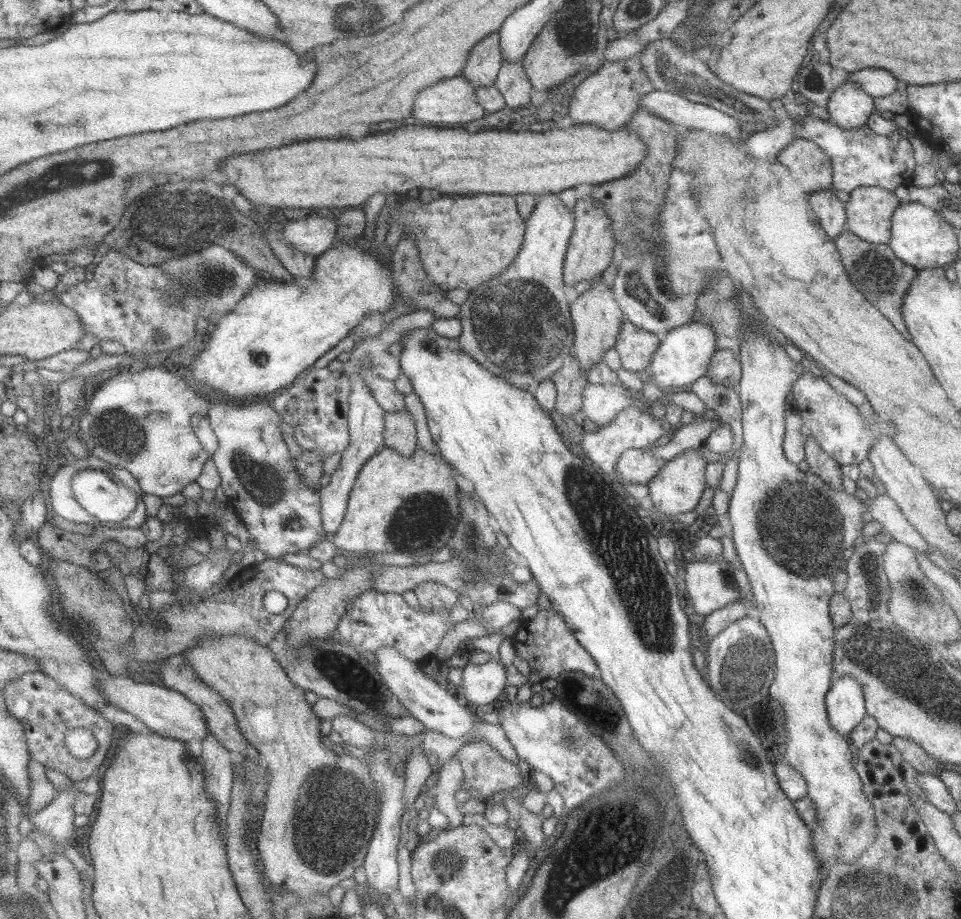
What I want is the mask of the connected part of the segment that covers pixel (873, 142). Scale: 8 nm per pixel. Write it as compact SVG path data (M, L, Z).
M803 115L795 119L792 128L794 138L814 142L831 161L831 186L835 190L850 193L858 186L876 186L888 191L902 190L912 182L912 170L916 167L910 142L902 132L877 134L867 125L844 129L829 120Z

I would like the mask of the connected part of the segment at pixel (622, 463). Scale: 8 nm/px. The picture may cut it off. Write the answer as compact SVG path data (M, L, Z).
M627 449L617 460L617 465L614 466L612 474L613 478L609 478L614 482L638 482L639 484L647 484L653 475L664 465L667 460L661 460L656 456L651 456L649 450L642 451L641 449Z

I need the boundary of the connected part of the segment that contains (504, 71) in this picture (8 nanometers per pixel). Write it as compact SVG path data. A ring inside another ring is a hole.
M504 61L496 86L504 94L509 107L526 107L531 102L534 87L529 79L521 61Z

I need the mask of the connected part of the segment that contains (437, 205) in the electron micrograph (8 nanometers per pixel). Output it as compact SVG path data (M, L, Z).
M485 194L478 195L449 195L433 200L431 204L419 204L417 200L405 206L405 226L407 232L413 232L420 256L431 280L442 291L455 288L473 291L484 288L486 283L499 274L503 274L509 264L515 262L523 250L524 240L528 229L528 221L523 218L518 209L514 195Z

